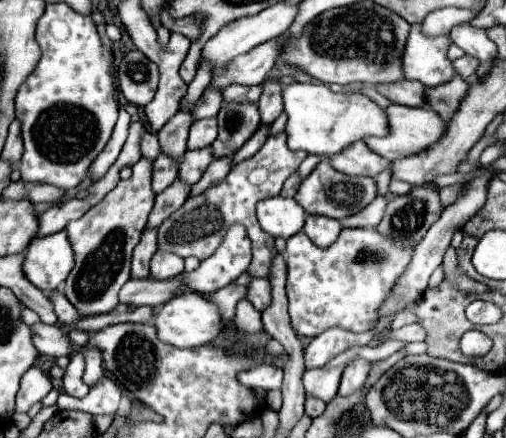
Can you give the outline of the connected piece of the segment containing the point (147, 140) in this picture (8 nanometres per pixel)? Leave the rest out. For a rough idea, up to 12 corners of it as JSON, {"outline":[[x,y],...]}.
{"outline":[[153,133],[141,137],[141,155],[153,161],[159,155],[159,143]]}

